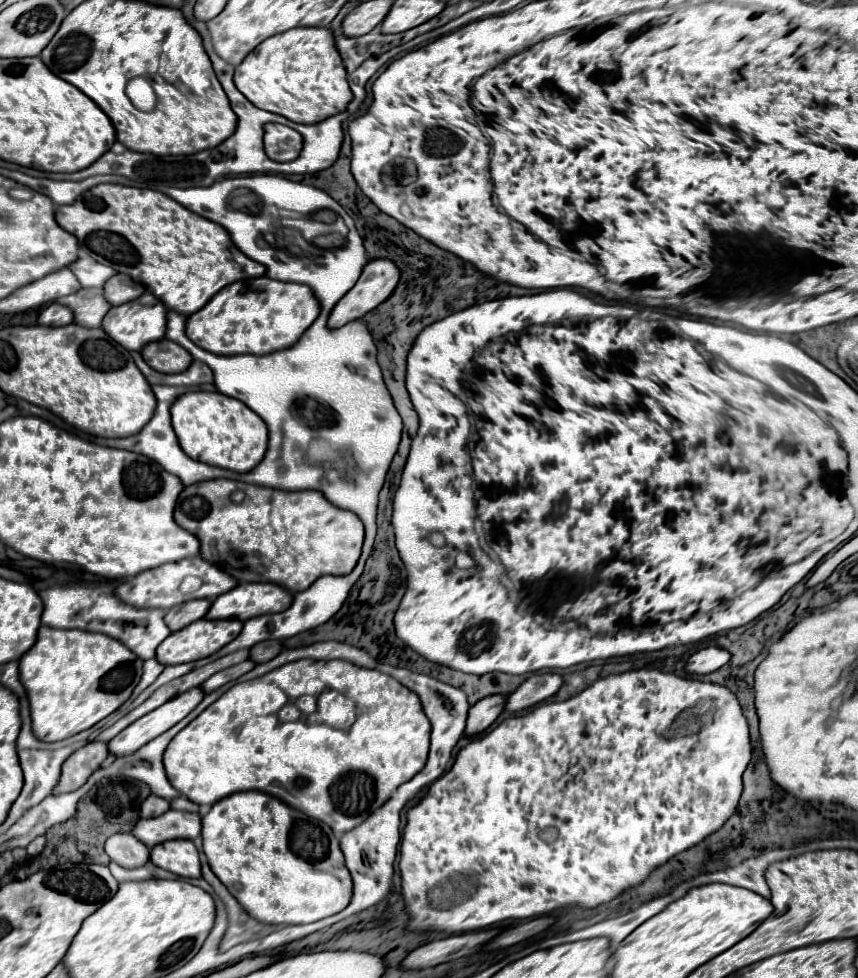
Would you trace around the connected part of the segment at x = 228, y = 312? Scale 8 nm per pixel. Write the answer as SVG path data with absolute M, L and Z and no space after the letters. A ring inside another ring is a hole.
M261 276L239 280L219 290L199 312L187 318L185 334L199 348L213 354L269 354L293 346L317 316L319 302L309 286Z

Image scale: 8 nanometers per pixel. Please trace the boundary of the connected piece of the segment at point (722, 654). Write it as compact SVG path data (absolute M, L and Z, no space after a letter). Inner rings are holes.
M717 646L701 648L699 652L695 652L689 658L687 672L691 672L691 674L709 674L709 672L715 672L721 666L725 666L729 660L731 660L731 654L725 648L717 648Z

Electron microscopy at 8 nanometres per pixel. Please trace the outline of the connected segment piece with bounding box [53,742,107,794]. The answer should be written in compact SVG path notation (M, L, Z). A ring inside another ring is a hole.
M89 742L87 746L79 748L69 760L63 762L61 778L53 788L53 794L65 794L81 788L87 778L99 768L99 764L107 756L107 744L101 742Z

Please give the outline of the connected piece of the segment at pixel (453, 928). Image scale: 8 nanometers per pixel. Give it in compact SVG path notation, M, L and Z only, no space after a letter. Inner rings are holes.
M639 668L623 674L609 674L595 680L577 696L561 702L545 702L533 710L511 716L477 740L465 744L449 772L437 778L427 794L407 810L407 826L401 842L401 896L409 916L409 932L477 932L503 920L527 920L559 914L569 906L595 908L617 898L623 890L639 886L657 866L669 862L679 852L699 844L717 832L735 812L741 796L741 776L751 760L749 726L735 694L721 684L681 678L657 668Z

